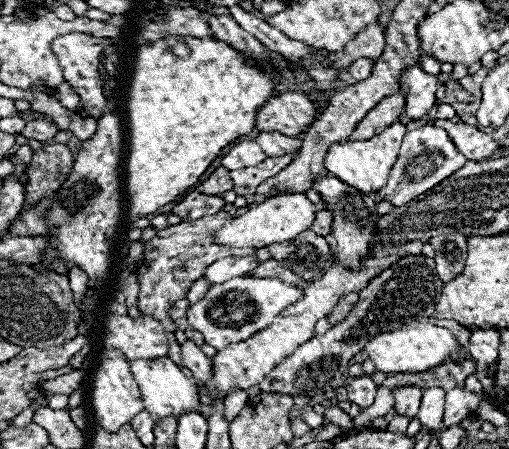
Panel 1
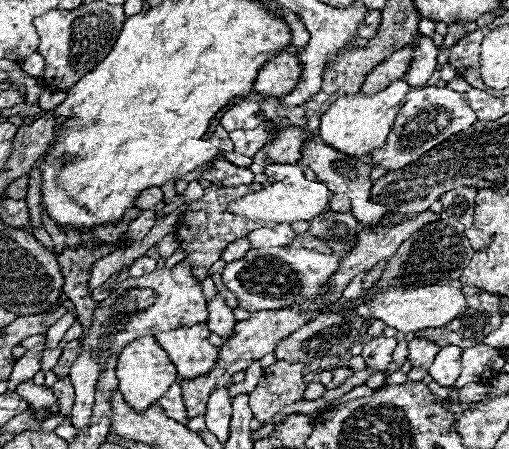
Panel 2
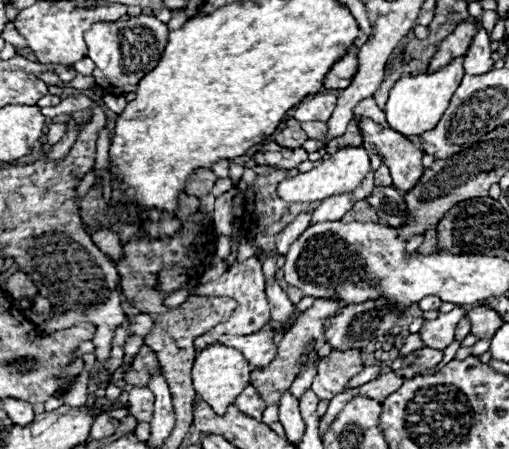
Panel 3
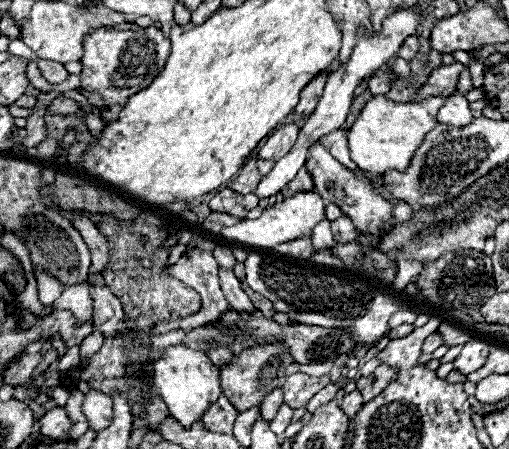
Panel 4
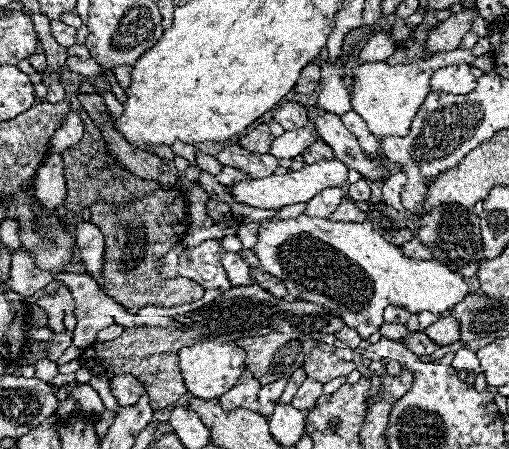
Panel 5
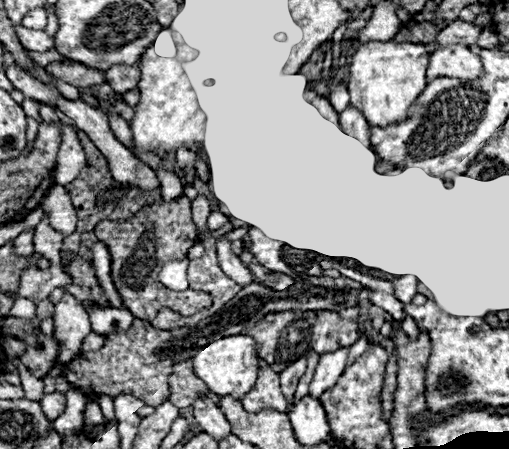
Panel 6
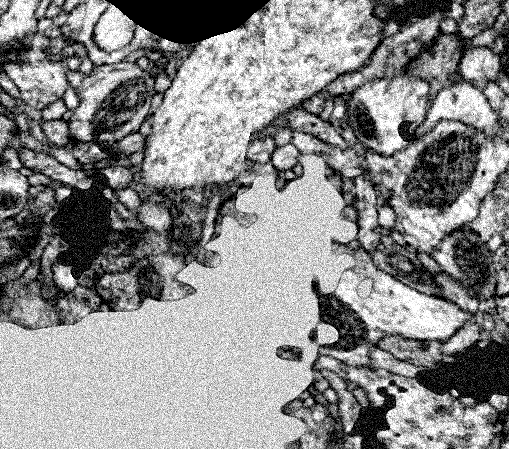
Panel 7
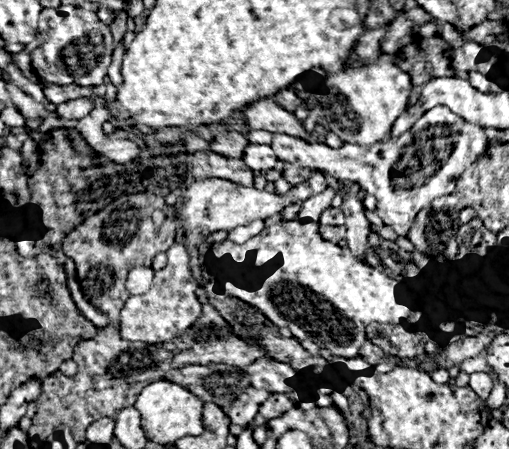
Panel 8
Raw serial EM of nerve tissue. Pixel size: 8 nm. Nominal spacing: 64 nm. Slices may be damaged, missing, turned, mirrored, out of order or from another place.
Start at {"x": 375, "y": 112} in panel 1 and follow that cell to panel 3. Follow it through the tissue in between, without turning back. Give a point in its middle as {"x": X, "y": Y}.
{"x": 457, "y": 46}

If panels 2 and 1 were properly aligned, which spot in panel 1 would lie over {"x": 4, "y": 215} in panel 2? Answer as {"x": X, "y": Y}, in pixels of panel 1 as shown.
{"x": 25, "y": 252}

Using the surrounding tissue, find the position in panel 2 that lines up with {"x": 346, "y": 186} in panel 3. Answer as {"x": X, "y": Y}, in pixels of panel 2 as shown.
{"x": 296, "y": 212}

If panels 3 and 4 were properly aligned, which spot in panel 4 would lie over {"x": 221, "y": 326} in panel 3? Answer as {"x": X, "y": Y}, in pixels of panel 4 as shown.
{"x": 177, "y": 318}

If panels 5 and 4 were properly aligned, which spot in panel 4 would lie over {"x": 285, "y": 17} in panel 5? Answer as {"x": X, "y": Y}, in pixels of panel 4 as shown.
{"x": 299, "y": 28}

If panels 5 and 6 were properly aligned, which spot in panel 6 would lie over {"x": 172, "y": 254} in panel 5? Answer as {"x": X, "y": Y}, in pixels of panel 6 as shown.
{"x": 179, "y": 266}

